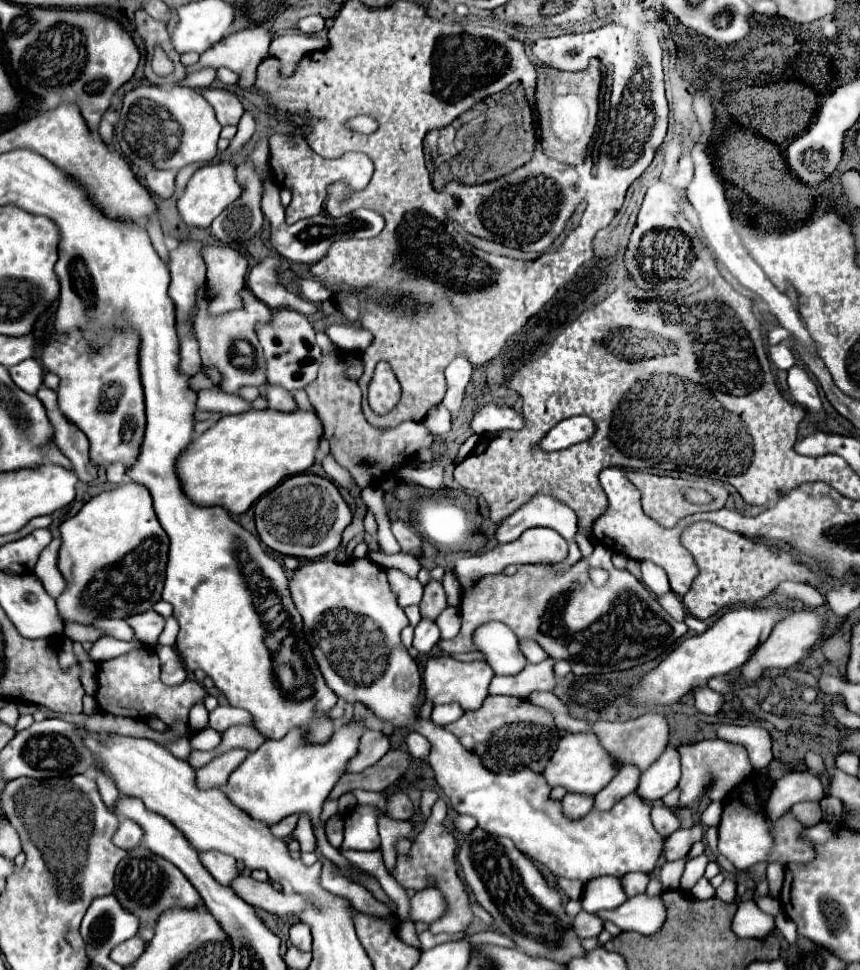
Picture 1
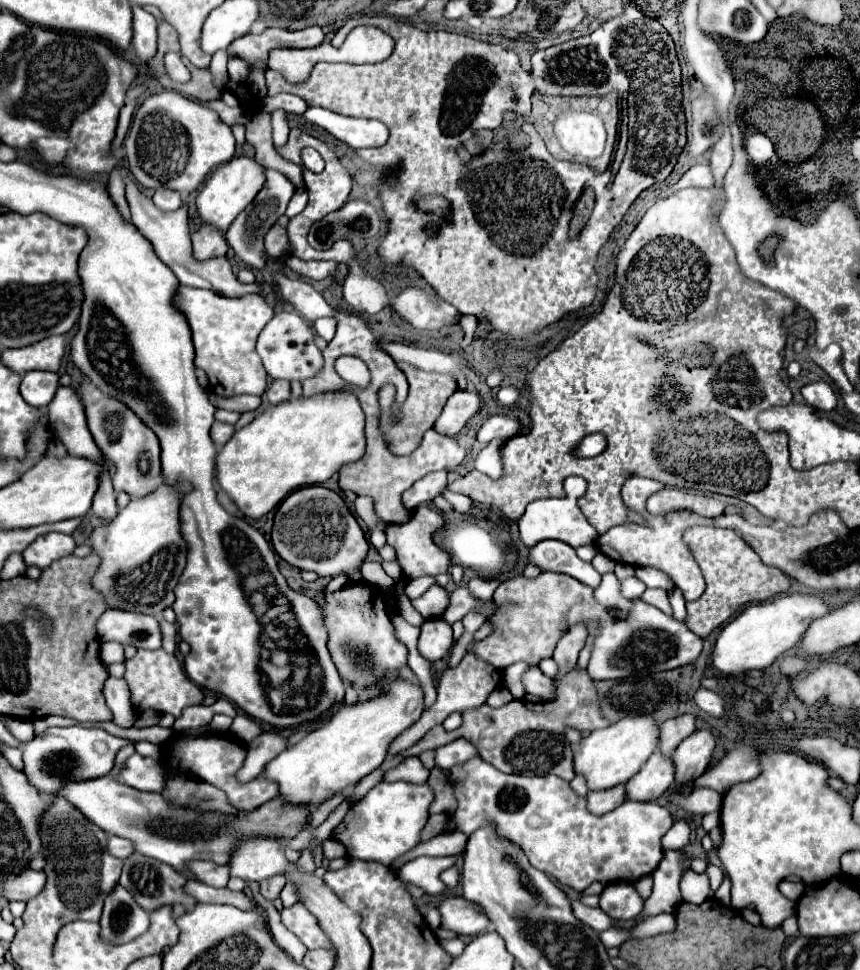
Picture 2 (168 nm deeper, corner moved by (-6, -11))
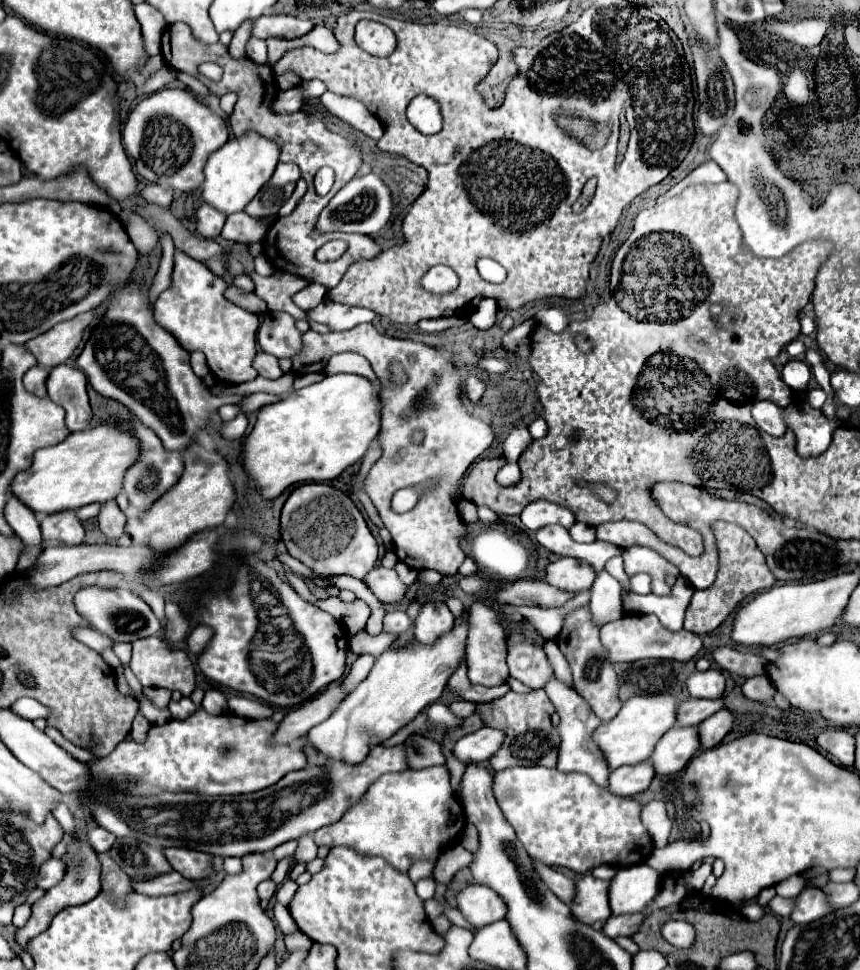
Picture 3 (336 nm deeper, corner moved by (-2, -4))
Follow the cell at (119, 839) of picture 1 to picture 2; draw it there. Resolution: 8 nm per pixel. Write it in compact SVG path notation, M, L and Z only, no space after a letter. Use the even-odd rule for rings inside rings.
M108 836L108 852L120 860L126 860L134 852L134 844L120 836Z

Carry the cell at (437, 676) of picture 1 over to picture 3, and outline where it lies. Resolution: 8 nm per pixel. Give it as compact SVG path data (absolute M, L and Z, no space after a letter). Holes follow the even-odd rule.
M474 601L472 607L468 609L470 615L470 635L468 635L468 655L466 655L466 663L468 663L468 677L474 685L502 685L508 681L510 673L508 673L508 665L506 665L506 639L508 633L500 621L500 615L488 607L482 605L480 601Z

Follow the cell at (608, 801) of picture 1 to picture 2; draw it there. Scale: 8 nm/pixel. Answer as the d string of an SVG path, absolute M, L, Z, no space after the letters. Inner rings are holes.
M654 752L642 770L626 782L626 800L650 802L672 786L672 760Z

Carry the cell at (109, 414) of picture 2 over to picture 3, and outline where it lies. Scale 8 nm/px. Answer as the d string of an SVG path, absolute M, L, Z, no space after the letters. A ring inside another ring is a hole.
M134 423L134 433L140 439L142 451L140 451L140 461L126 471L124 495L128 497L128 501L134 509L140 509L144 513L158 501L158 497L162 497L166 491L170 491L178 483L178 479L184 471L184 463L180 459L180 451L166 451L162 447L162 441L156 437L156 433L152 429L144 427L142 423Z

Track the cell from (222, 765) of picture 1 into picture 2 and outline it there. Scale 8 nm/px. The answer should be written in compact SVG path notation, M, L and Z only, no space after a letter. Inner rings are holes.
M274 732L256 736L252 742L246 744L246 760L240 772L236 774L236 780L240 780L240 784L254 780L264 770L264 766L272 758L276 758L284 748L286 748L286 740L282 736L276 736Z

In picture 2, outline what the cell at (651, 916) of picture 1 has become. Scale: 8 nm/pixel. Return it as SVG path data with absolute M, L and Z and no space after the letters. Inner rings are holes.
M572 900L572 910L574 910L574 916L580 922L588 924L596 932L604 932L608 928L616 928L616 922L608 914L604 914L600 908L588 908L588 906L580 904L580 900Z

